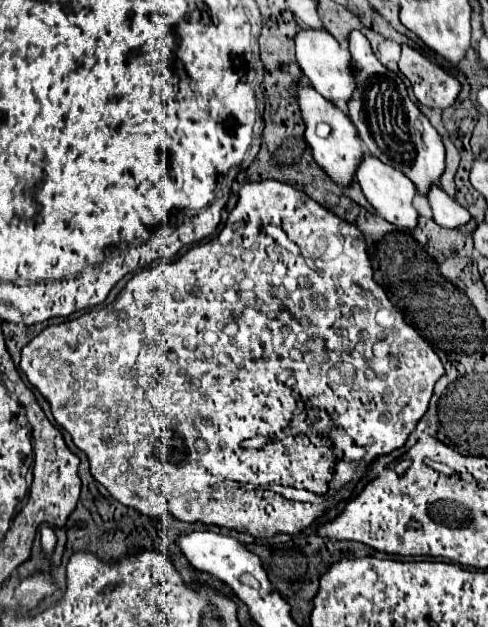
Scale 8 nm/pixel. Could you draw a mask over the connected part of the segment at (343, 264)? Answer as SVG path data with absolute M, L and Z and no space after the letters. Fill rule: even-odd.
M261 180L261 182L243 182L241 184L241 188L239 188L239 198L237 198L237 204L235 204L235 208L231 210L231 214L229 214L229 218L227 218L227 224L225 224L225 228L221 230L221 234L217 236L217 238L213 238L211 242L207 242L207 244L201 244L201 246L193 246L185 256L181 256L177 262L173 262L173 264L159 264L159 266L151 266L151 268L145 268L145 270L141 270L141 272L137 272L129 282L127 282L127 286L119 292L119 296L117 296L117 300L113 302L113 304L109 304L109 306L103 306L103 308L99 308L99 310L91 310L91 312L87 312L87 314L83 314L83 316L79 316L79 318L73 318L73 320L67 320L67 322L61 322L61 324L53 324L53 326L47 326L39 336L35 336L25 348L23 348L23 352L21 352L21 370L25 372L25 376L27 376L27 380L41 392L41 396L49 402L49 406L51 406L51 412L53 412L53 416L55 416L55 420L59 422L59 426L63 426L69 434L71 434L71 438L73 438L73 442L75 442L75 446L79 448L79 450L83 450L85 454L87 454L87 458L89 458L89 464L91 464L91 474L93 474L93 478L99 482L99 484L103 484L105 488L107 488L107 492L115 498L115 500L119 500L121 504L125 504L125 506L129 506L129 508L135 508L137 512L141 512L141 514L145 514L145 516L149 516L149 518L167 518L167 516L171 516L171 518L175 518L175 520L181 520L181 522L187 522L187 524L195 524L195 522L201 522L201 524L215 524L215 526L221 526L221 528L229 528L229 530L237 530L237 532L245 532L245 534L251 534L251 536L255 536L255 538L273 538L275 534L299 534L299 532L303 532L305 528L309 528L309 526L313 526L322 515L323 512L329 507L329 504L335 500L335 491L329 491L329 484L331 484L331 480L333 480L333 485L335 484L335 464L337 464L337 460L335 460L335 454L347 454L347 456L351 459L355 460L364 460L365 450L367 450L367 458L377 458L377 456L385 456L385 454L389 454L389 452L393 452L393 450L397 450L397 448L401 448L401 446L405 446L405 442L407 442L407 438L409 438L409 434L415 430L415 426L417 426L417 422L423 418L423 414L427 412L427 406L429 406L429 400L431 400L431 394L433 394L433 386L435 386L435 382L445 374L445 368L443 368L443 364L441 364L441 360L439 360L439 356L435 354L435 350L429 346L429 342L423 338L423 336L419 336L417 332L415 332L415 328L413 326L409 326L407 322L405 322L405 318L403 318L403 314L389 302L389 298L387 298L387 294L385 294L385 290L375 282L375 278L373 278L373 268L371 268L371 260L369 260L369 254L367 254L367 244L365 244L365 238L361 236L361 232L355 228L355 226L351 226L351 224L347 224L347 222L341 222L339 218L337 218L337 224L335 224L335 228L333 228L333 224L329 224L329 220L325 220L325 216L331 216L329 214L329 210L327 208L323 208L321 204L317 204L315 200L311 200L307 194L303 194L301 190L295 190L295 188L291 188L289 184L283 184L283 182L277 182L277 180ZM267 226L277 226L277 228L281 228L287 236L291 236L291 240L293 242L297 242L297 246L311 246L311 262L317 266L317 270L319 270L319 262L317 260L313 260L313 256L323 256L323 268L321 268L321 272L315 272L313 268L309 268L309 264L305 262L305 256L301 256L301 254L291 254L287 248L283 248L281 244L277 244L271 236L267 236L265 234L265 228ZM325 256L329 256L329 260L333 260L333 262L329 262L329 266L325 268ZM315 298L323 298L323 302L321 304L317 304L317 300ZM289 376L295 376L295 388L293 388L293 392L301 392L301 396L305 396L305 398L309 398L311 400L311 406L315 408L315 410L323 410L323 412L327 412L329 416L331 416L331 420L339 426L339 428L343 428L347 434L342 432L339 428L332 428L331 436L334 438L334 446L333 446L333 438L331 436L287 436L287 438L281 438L281 440L269 440L269 438L265 438L265 432L261 432L261 404L265 404L265 400L261 400L261 396L265 396L265 392L273 392L273 388L277 388L277 384L285 384L287 382L287 378ZM226 482L235 482L237 486L251 486L251 488L269 488L272 492L266 492L264 489L254 489L245 492L227 492L228 488Z

